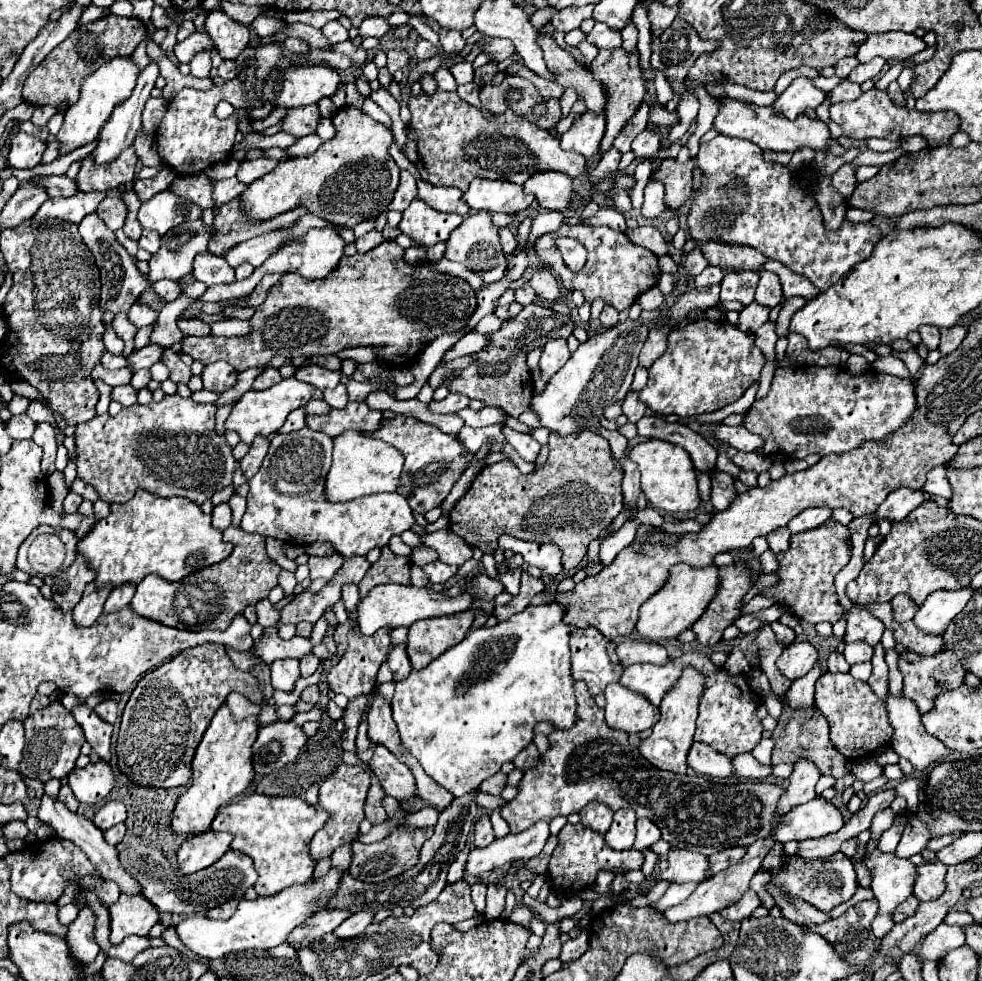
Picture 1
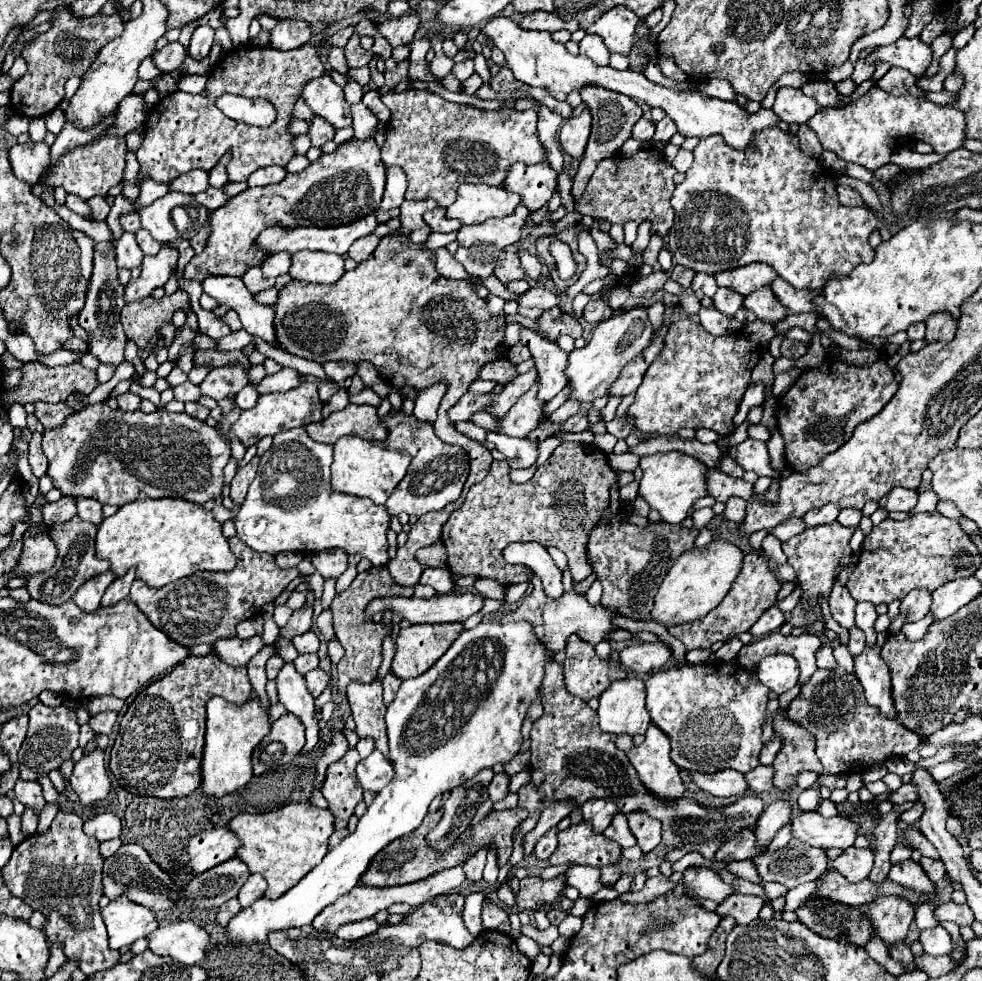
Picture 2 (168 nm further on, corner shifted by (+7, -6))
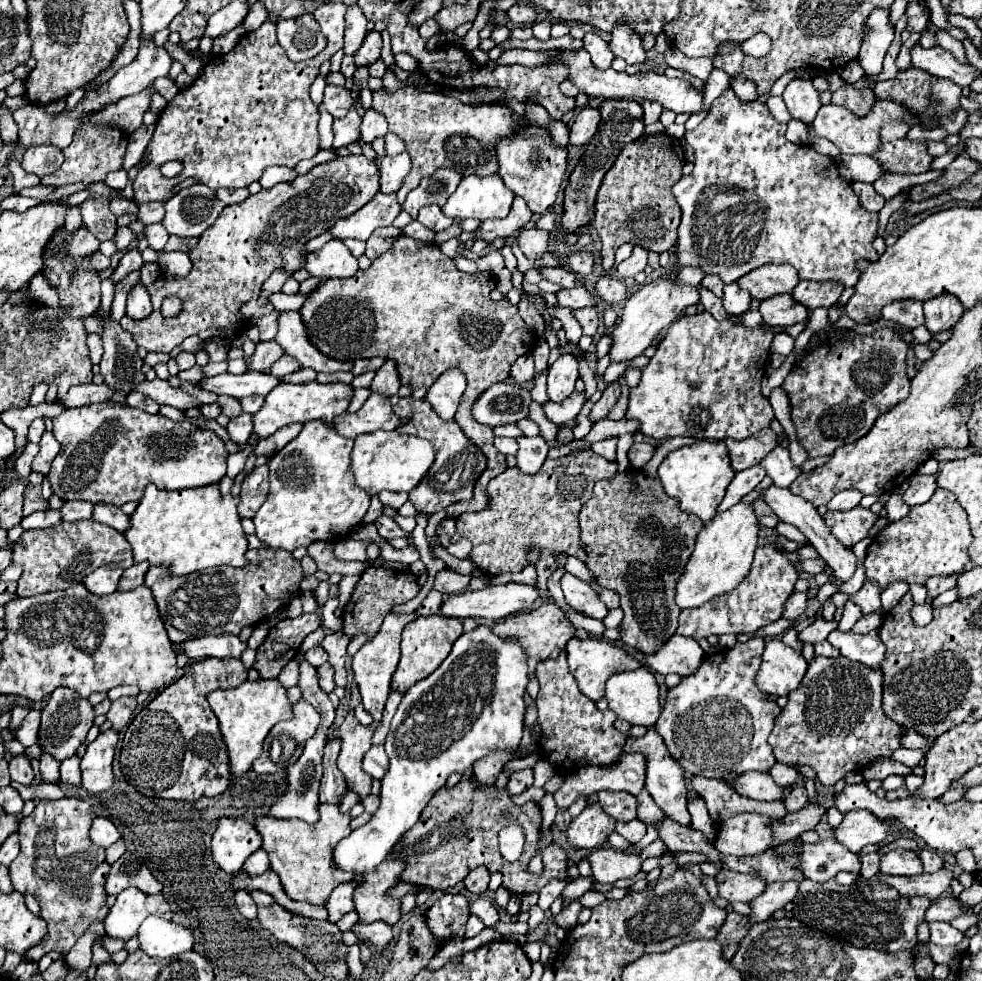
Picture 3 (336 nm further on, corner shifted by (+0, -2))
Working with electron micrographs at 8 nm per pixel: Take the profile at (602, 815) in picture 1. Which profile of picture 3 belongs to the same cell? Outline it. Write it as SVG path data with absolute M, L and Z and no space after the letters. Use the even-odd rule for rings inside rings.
M598 792L598 800L604 808L604 812L618 820L618 822L628 822L636 818L636 798L630 796L628 792Z

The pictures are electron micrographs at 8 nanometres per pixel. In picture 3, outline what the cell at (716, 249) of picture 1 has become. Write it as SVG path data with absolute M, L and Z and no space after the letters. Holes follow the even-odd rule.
M766 264L762 268L756 268L754 272L748 272L746 276L742 276L742 280L738 280L736 284L744 290L750 292L752 298L758 300L766 300L772 298L776 294L790 294L794 290L794 284L798 284L798 272L794 272L794 268L790 268L790 264Z

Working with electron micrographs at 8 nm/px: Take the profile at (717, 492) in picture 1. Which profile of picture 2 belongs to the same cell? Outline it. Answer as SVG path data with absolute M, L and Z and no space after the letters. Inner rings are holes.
M731 498L727 504L727 510L725 510L725 518L727 520L731 520L731 522L737 522L739 524L739 520L743 520L743 516L745 516L745 508L747 508L747 502L743 502L741 498Z

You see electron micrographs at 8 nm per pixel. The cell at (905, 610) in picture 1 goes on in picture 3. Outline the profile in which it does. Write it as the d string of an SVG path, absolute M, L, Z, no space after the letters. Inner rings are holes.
M942 576L930 578L930 580L926 582L926 588L928 588L928 600L932 600L932 598L936 598L938 594L942 594L942 592L954 588L954 584L956 584L956 576L950 576L950 578L942 578Z

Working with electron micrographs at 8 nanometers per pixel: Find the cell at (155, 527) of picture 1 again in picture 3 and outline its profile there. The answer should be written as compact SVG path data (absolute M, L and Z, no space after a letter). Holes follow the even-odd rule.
M148 484L138 508L130 516L130 528L124 538L132 546L134 564L148 560L150 566L168 566L170 576L182 576L212 566L236 566L248 564L244 552L248 542L240 526L236 512L238 498L222 496L218 488L194 488L194 490L158 490Z

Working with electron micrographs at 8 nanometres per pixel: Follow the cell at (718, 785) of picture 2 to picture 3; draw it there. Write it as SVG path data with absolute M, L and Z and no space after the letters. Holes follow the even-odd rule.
M742 772L734 782L734 790L740 796L748 796L754 800L780 800L782 796L782 788L768 776L762 772Z

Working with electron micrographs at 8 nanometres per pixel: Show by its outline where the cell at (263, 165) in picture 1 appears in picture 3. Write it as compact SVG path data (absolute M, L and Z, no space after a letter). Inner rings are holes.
M270 166L266 168L266 172L262 174L262 178L258 180L262 184L262 188L272 188L278 182L290 182L294 180L298 174L294 168L286 168L286 166Z

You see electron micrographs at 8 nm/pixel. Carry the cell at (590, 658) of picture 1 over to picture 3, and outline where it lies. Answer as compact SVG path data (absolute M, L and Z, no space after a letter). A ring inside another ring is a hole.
M574 638L574 640L570 640L570 644L566 644L566 654L568 654L568 668L578 682L578 688L594 702L604 698L604 686L612 674L636 670L642 666L636 658L626 654L622 648L608 644L604 640L578 640L578 638Z

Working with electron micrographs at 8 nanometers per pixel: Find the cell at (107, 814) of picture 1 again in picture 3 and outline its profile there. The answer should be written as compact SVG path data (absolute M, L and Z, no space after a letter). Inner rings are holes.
M96 818L92 822L92 828L90 828L90 838L94 844L102 846L102 848L108 848L110 844L114 844L118 838L122 836L122 832L114 826L114 822L110 818Z

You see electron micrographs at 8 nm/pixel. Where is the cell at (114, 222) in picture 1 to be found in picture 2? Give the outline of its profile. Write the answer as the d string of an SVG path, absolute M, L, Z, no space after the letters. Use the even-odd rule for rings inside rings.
M127 212L121 216L121 226L127 230L127 232L137 232L141 228L139 224L139 212Z

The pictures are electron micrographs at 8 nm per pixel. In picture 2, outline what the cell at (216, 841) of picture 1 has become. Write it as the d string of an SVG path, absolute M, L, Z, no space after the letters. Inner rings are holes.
M227 826L201 832L193 836L187 844L189 864L197 874L235 858L237 850L239 850L239 838Z

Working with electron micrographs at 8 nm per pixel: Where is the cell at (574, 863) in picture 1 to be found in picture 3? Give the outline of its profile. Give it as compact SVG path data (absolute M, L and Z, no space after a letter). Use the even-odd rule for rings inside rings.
M596 802L586 806L580 816L570 822L568 844L574 848L600 848L608 842L608 836L614 832L614 820L604 814L602 806Z

